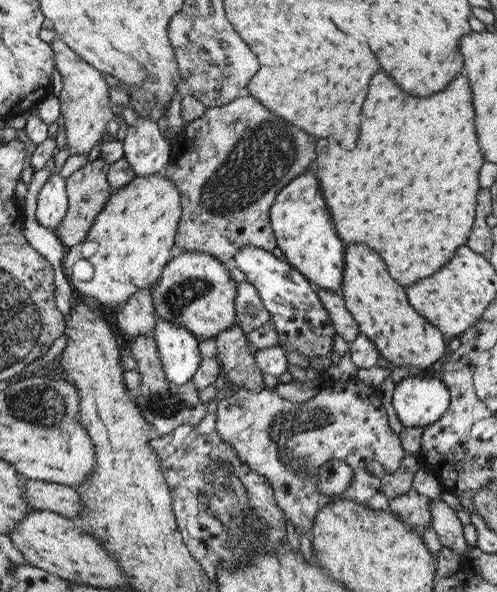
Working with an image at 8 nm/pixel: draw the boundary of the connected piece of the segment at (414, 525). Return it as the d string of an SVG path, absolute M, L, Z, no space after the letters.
M413 488L388 500L387 510L414 533L421 535L424 529L431 526L429 499Z

